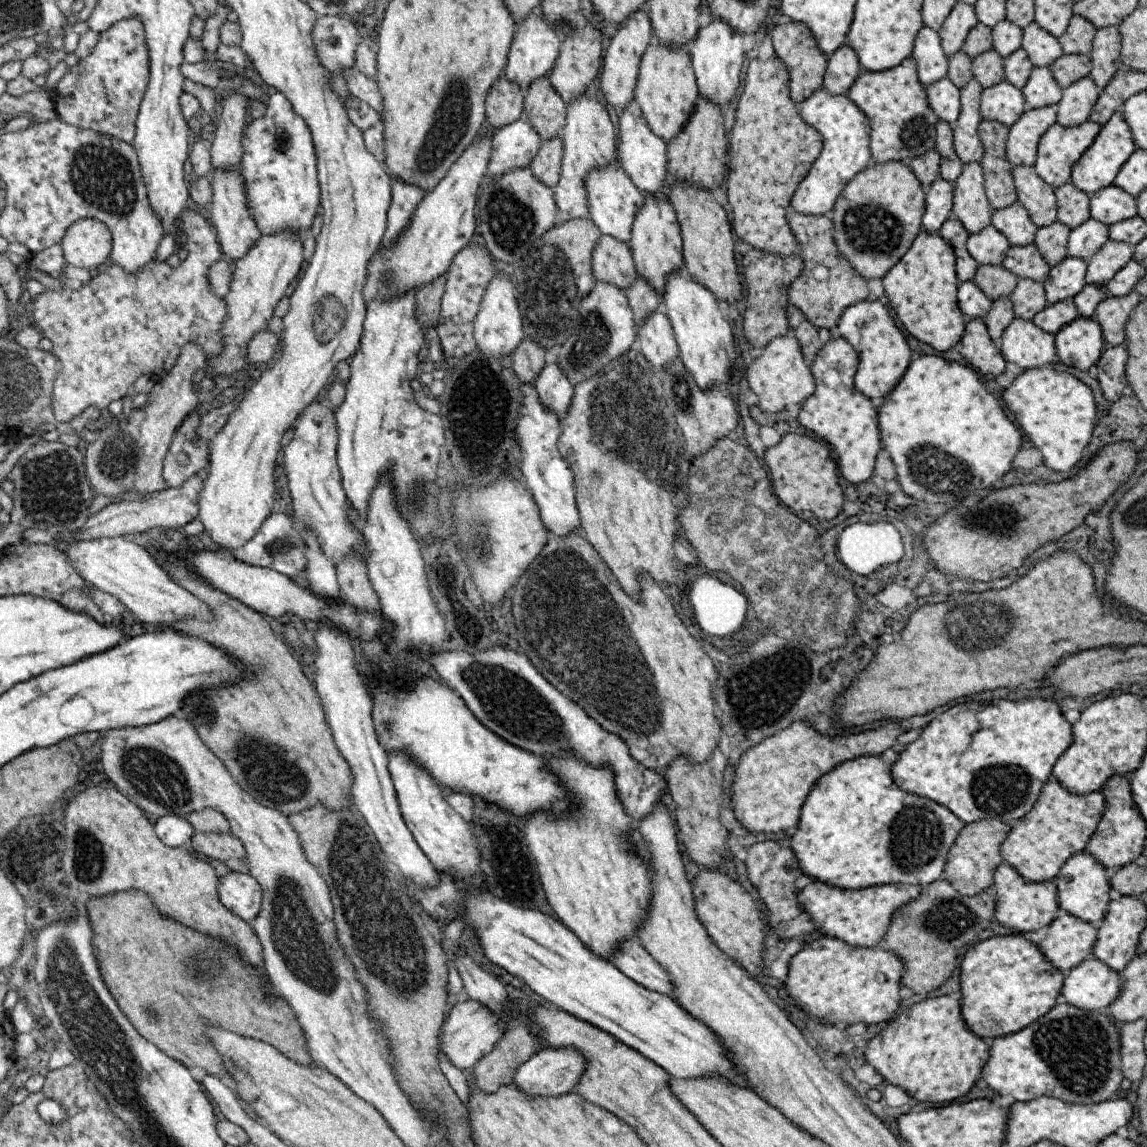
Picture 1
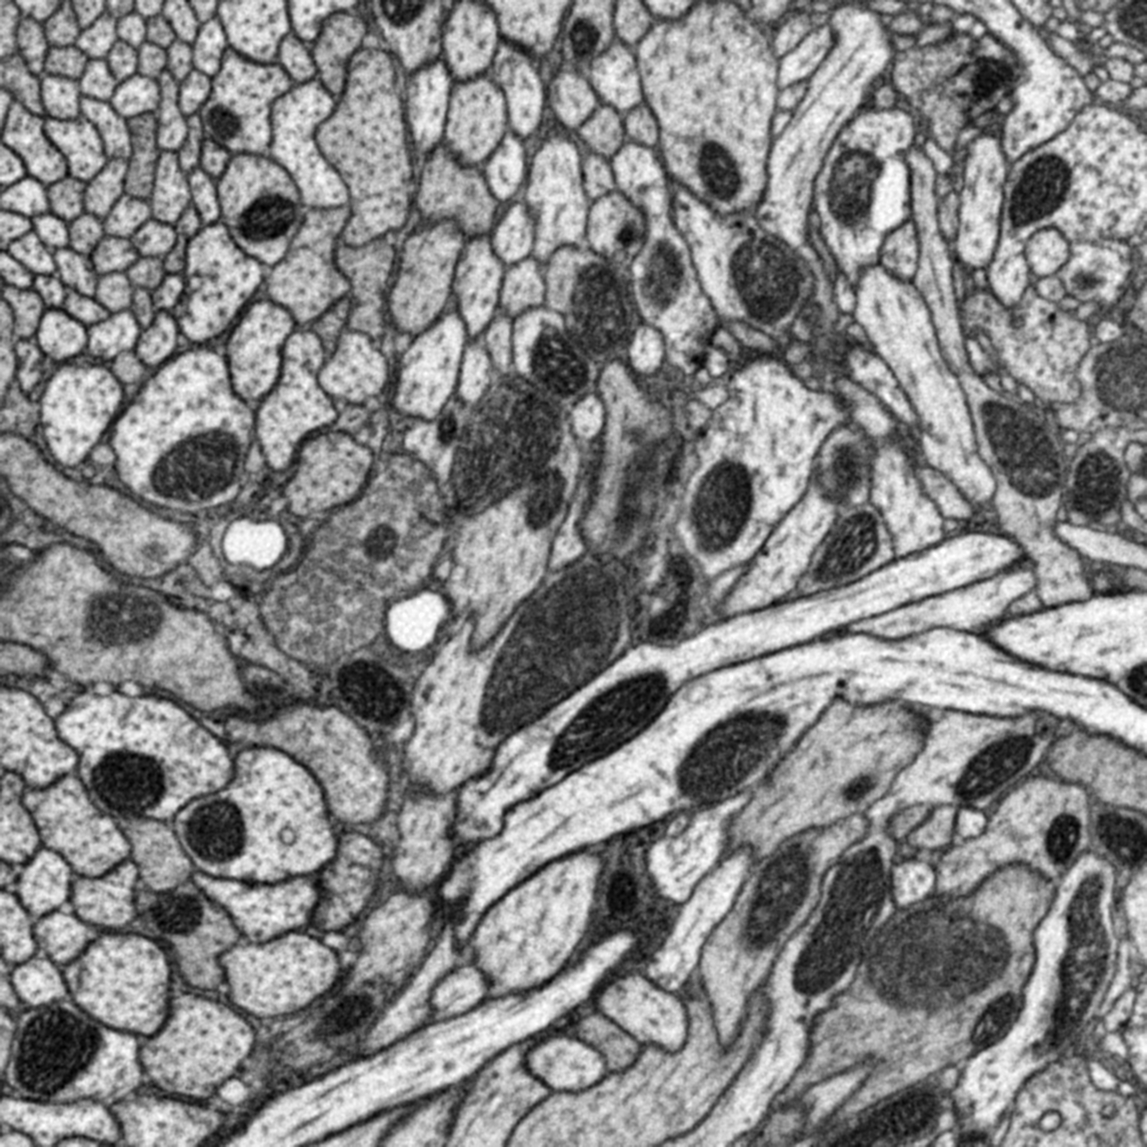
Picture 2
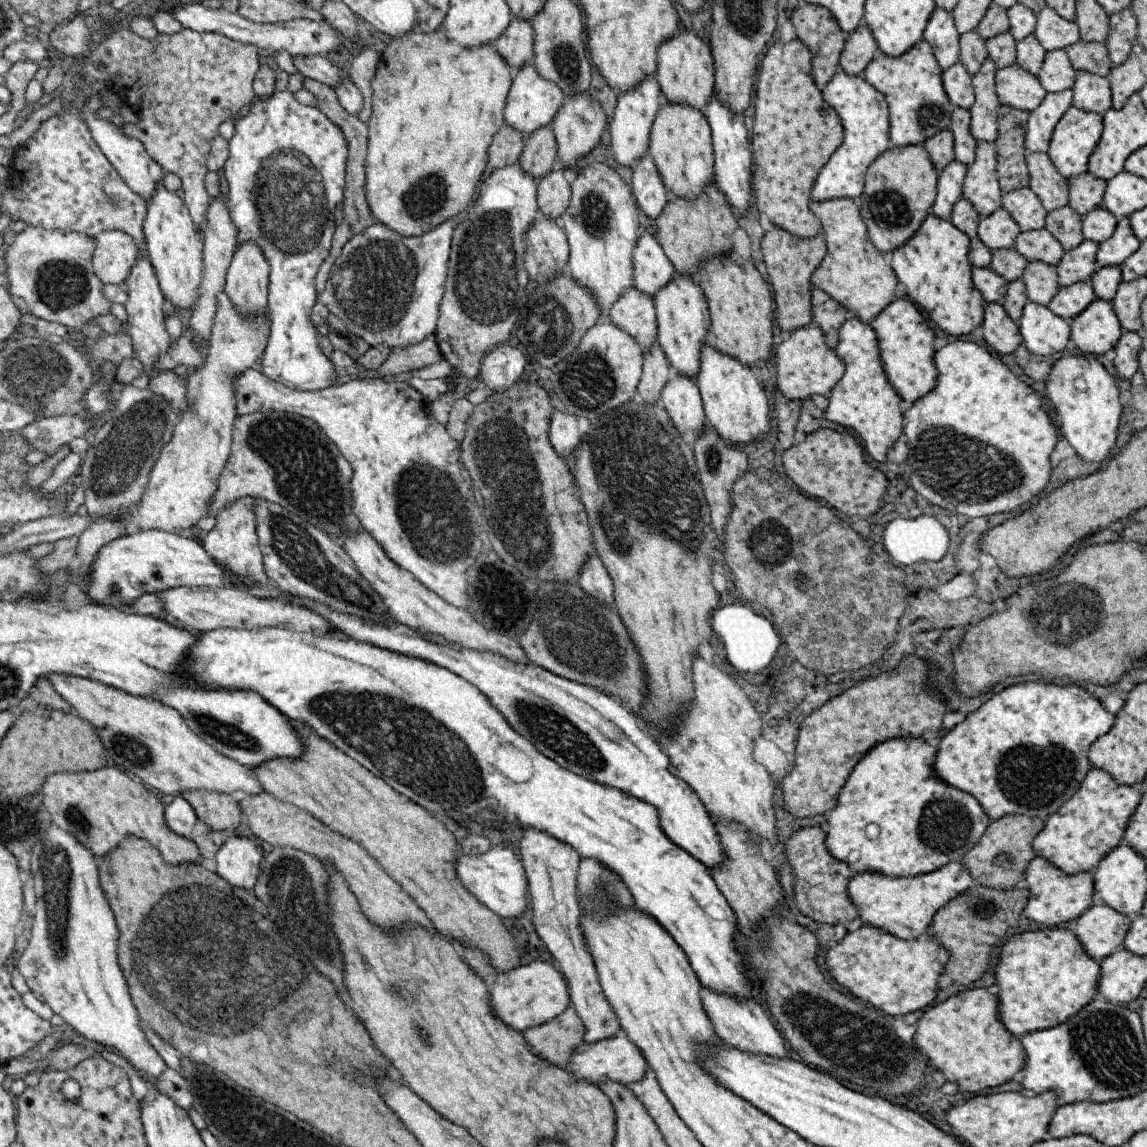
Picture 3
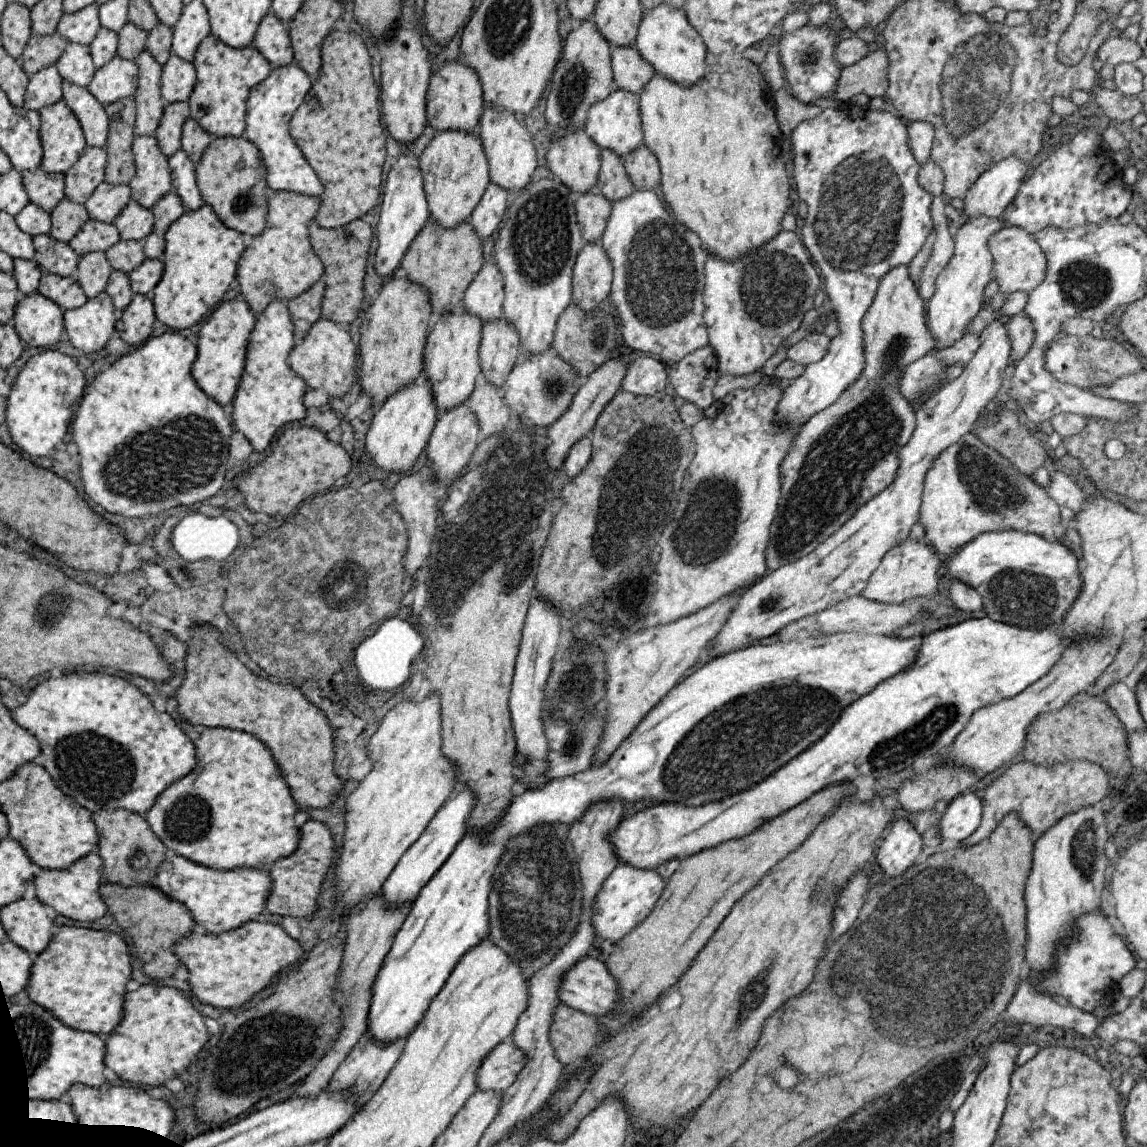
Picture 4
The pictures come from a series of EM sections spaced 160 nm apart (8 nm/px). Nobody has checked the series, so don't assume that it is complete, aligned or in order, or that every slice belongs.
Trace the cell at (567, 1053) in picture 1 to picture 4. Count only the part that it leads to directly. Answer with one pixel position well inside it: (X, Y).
(500, 1069)

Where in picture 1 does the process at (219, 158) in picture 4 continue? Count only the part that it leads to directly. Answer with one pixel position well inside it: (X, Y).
(875, 218)

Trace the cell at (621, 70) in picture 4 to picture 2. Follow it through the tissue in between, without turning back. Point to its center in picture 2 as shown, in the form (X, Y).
(632, 20)

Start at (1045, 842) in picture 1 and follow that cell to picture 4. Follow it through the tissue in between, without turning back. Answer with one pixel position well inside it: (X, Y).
(55, 831)

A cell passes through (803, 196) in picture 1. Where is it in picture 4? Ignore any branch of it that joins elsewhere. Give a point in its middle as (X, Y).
(270, 105)

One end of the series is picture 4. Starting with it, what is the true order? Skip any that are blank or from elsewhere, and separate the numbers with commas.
4, 3, 2, 1

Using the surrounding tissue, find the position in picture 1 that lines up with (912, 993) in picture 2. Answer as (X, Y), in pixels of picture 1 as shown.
(234, 993)

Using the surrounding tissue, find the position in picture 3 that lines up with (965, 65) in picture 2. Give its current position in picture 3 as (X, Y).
(181, 65)

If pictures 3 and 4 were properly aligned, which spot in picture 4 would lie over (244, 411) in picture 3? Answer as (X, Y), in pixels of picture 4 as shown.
(902, 411)

